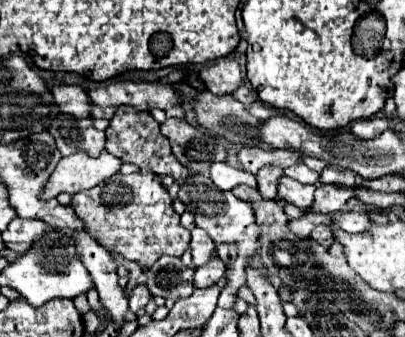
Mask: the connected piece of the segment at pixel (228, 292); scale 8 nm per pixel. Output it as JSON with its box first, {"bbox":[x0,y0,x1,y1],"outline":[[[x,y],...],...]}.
{"bbox":[178,174,260,308],"outline":[[[192,174],[184,184],[180,184],[178,198],[184,202],[186,212],[192,212],[194,214],[196,226],[202,228],[202,230],[206,230],[208,236],[216,244],[220,244],[220,242],[236,242],[238,244],[238,260],[232,264],[232,268],[228,268],[230,270],[226,274],[228,276],[228,284],[224,286],[224,290],[220,292],[220,298],[218,298],[218,306],[220,308],[232,308],[238,288],[246,284],[246,272],[244,272],[244,268],[246,268],[248,260],[260,248],[260,242],[258,242],[260,230],[256,226],[252,206],[248,202],[236,198],[232,192],[216,188],[216,184],[212,182],[212,178],[210,176],[204,176],[204,174]]]}

